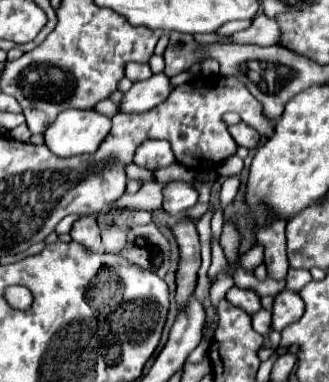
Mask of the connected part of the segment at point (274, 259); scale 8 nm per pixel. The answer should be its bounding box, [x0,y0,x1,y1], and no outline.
[257,219,287,281]

